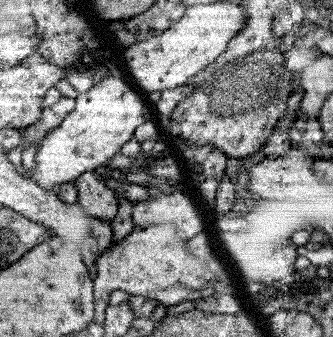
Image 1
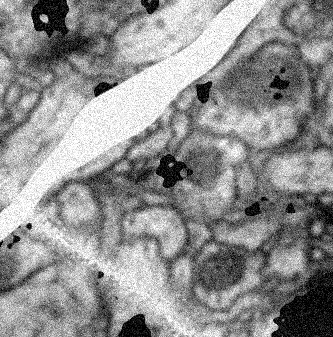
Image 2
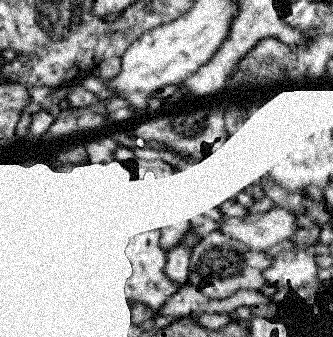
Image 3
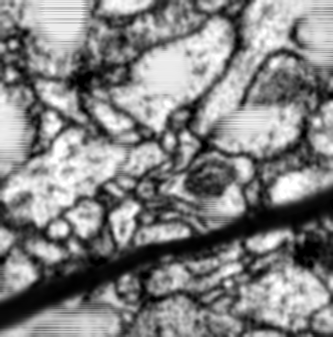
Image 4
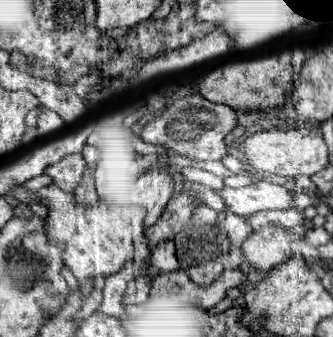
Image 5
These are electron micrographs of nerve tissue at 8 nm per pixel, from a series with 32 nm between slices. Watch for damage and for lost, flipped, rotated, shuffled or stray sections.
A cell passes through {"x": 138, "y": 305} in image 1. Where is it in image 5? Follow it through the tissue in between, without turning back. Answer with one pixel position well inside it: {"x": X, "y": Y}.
{"x": 137, "y": 294}

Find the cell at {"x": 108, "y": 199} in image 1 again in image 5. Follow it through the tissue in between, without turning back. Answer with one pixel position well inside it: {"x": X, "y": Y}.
{"x": 67, "y": 173}

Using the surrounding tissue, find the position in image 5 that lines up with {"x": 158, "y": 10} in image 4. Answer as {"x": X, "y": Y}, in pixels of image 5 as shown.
{"x": 160, "y": 18}

